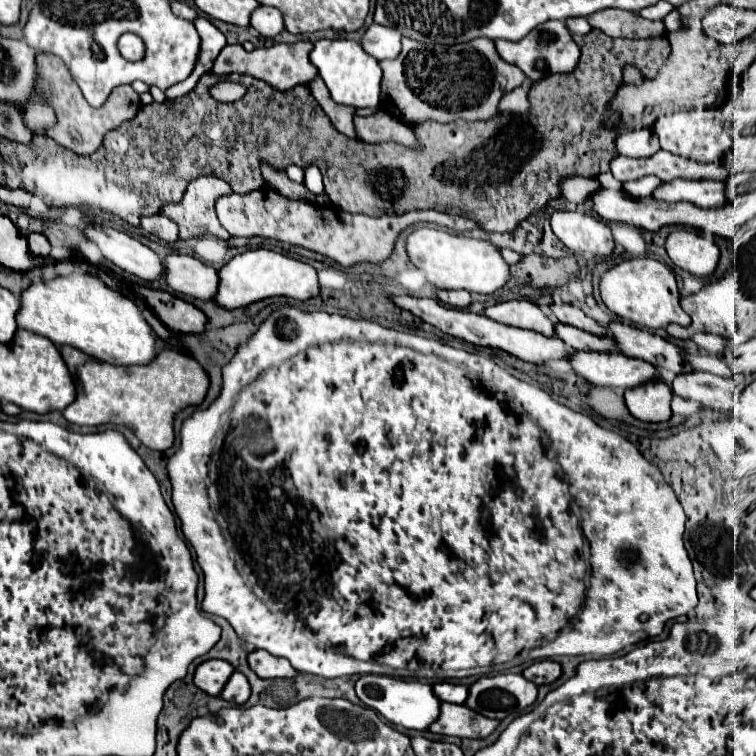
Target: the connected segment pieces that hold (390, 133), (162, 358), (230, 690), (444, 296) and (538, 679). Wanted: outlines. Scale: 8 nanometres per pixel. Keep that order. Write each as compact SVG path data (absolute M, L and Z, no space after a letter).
M378 111L370 117L356 115L354 127L356 127L358 139L362 139L366 143L394 141L394 143L404 143L406 147L418 147L418 141L412 133L412 129L386 111Z
M60 347L60 353L76 379L76 399L62 415L74 425L114 423L128 427L154 451L166 451L174 445L174 417L186 407L200 405L210 387L210 377L198 361L170 349L160 351L150 365L132 367L98 361L74 347Z
M234 671L232 677L228 679L224 691L220 693L220 697L230 701L230 703L234 703L234 705L244 705L248 701L248 697L250 697L250 683L248 683L248 679L240 671Z
M438 291L438 299L450 307L456 307L456 309L466 309L470 305L468 291Z
M536 661L536 663L532 663L530 667L526 667L524 669L524 673L522 673L528 681L532 681L534 685L544 685L544 683L554 683L560 675L562 675L562 667L560 667L560 663L556 663L556 661Z

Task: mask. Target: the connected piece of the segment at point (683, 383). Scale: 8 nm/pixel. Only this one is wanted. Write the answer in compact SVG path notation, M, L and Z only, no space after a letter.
M702 371L678 375L672 383L672 391L684 399L698 401L706 409L716 409L716 411L730 411L738 395L734 379Z

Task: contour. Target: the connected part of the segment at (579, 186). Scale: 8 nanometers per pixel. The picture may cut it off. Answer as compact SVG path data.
M568 177L562 181L562 197L574 205L588 201L600 189L598 179L590 177Z

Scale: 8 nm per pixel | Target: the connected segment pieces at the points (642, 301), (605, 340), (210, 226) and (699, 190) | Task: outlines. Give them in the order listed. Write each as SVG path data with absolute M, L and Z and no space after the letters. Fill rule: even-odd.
M650 257L628 259L614 265L600 279L600 297L604 305L622 319L650 329L660 329L670 323L690 325L690 317L680 307L680 293L676 287L674 273L660 261Z
M558 323L556 325L556 335L574 351L600 351L600 353L608 353L616 349L616 341L614 337L598 337L592 333L586 333L582 329L576 327L568 327Z
M196 177L184 193L180 203L164 205L164 215L180 227L180 239L192 239L198 235L214 235L218 239L230 239L230 233L220 225L214 203L218 197L232 193L230 185L218 177Z
M676 179L662 183L652 197L660 201L688 201L696 207L716 207L724 205L728 197L724 197L724 181L688 181L688 179Z

